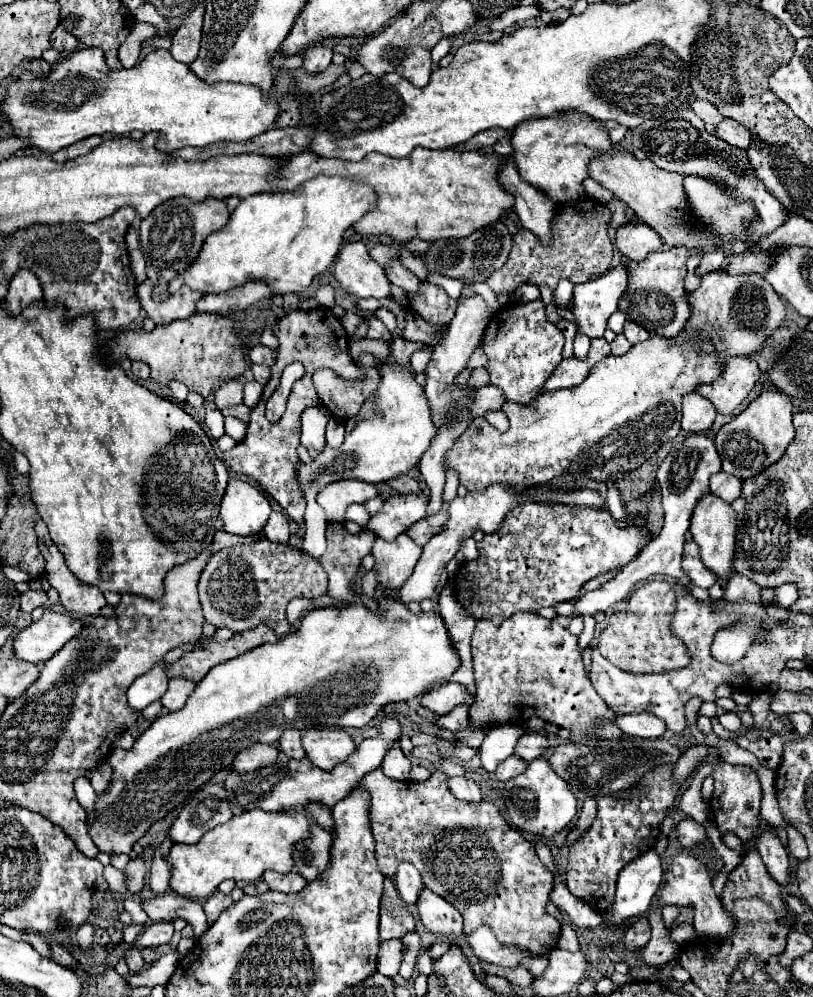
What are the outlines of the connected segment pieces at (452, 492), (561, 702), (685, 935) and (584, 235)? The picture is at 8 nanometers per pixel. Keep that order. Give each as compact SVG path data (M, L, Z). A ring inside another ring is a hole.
M448 469L446 471L446 483L443 491L443 503L448 505L457 496L457 489L459 486L459 480L454 472L454 469Z
M516 613L498 629L492 621L478 621L474 635L476 701L470 707L472 729L514 725L514 721L528 721L536 715L552 725L568 729L572 743L580 743L586 737L610 741L622 739L622 733L614 723L616 713L604 705L604 699L588 681L582 655L578 653L578 639L556 619L550 621L536 613Z
M683 923L678 927L671 930L670 937L676 941L679 945L684 945L688 943L690 939L696 936L696 932L693 927L693 923Z
M580 197L576 201L566 203L552 221L552 235L554 235L552 245L544 247L534 233L530 233L528 229L520 229L514 235L514 245L506 265L494 271L486 279L486 283L494 293L500 293L516 289L524 283L548 285L554 289L560 279L570 279L572 283L586 283L592 277L604 275L612 267L614 259L614 245L610 243L606 231L610 217L612 217L611 210L590 197Z

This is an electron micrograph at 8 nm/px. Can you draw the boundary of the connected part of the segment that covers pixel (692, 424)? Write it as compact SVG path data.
M696 391L682 397L682 429L684 431L688 433L708 431L714 423L714 417L716 417L716 409L706 397L698 395Z

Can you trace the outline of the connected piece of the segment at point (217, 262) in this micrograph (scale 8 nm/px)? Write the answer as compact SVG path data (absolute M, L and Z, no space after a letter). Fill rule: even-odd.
M314 177L296 191L256 193L242 199L224 229L212 233L200 257L169 282L170 294L182 285L202 293L222 293L252 279L264 279L272 293L302 295L312 279L336 259L344 231L374 209L378 197L368 183L346 177Z

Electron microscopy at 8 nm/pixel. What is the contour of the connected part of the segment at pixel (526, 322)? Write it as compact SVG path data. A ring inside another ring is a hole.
M542 299L528 303L510 301L488 323L482 339L482 349L488 357L486 371L490 375L490 383L504 391L506 401L530 405L542 393L552 371L560 365L562 347L564 335L552 321L546 319L546 305Z

